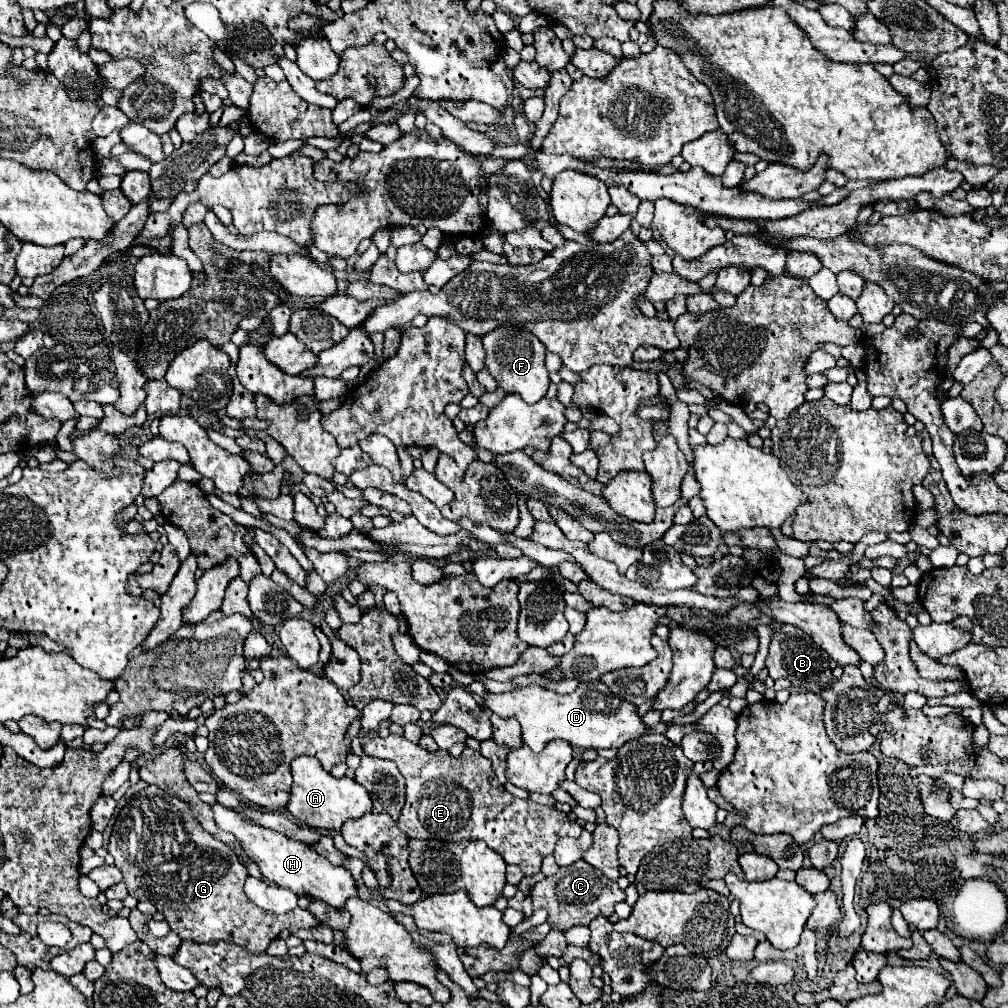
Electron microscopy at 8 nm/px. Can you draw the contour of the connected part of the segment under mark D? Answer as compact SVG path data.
M590 681L580 683L576 691L560 695L538 685L520 687L510 693L488 693L486 705L500 717L516 717L522 725L522 741L536 753L542 751L548 741L562 739L582 749L620 749L624 743L634 741L650 731L642 721L636 707L624 699L618 699L604 683Z

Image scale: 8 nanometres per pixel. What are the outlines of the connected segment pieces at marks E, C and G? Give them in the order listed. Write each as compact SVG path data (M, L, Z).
M388 735L386 739L368 739L364 753L392 759L404 775L406 803L398 827L408 837L440 841L480 839L492 851L500 853L506 863L518 865L524 875L534 875L540 871L542 859L554 853L554 845L560 837L574 835L576 839L582 833L582 827L570 821L564 811L506 793L506 789L496 783L496 775L492 775L492 763L470 747L466 747L460 757L452 757L448 751L426 751L406 737Z
M586 861L572 863L568 867L560 867L552 877L546 877L544 881L538 881L532 889L532 907L546 909L548 911L548 923L556 931L568 931L570 927L582 925L588 927L592 919L598 915L610 917L614 913L614 905L618 901L624 901L626 895L618 887L616 881L610 881L604 877L596 867L588 865Z
M156 785L132 795L120 809L108 851L124 875L128 893L138 901L152 903L180 939L196 943L232 941L252 953L264 953L282 929L320 925L308 909L296 907L290 913L276 915L250 903L242 891L248 873L236 853L206 833L196 819L182 819L182 801Z

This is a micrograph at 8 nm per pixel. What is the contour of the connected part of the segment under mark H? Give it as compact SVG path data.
M214 803L212 811L214 811L216 825L222 831L230 831L238 839L238 843L242 845L246 855L260 867L260 873L268 881L274 881L280 887L292 889L296 895L308 893L308 895L312 895L312 899L322 899L334 909L342 909L348 897L358 895L356 883L354 883L350 871L344 867L332 865L328 859L318 855L310 845L292 841L286 835L280 835L278 831L272 831L268 827L260 827L258 823L252 823L252 819L244 819L244 815L240 815L238 811L234 811L230 807L224 807L220 803Z

